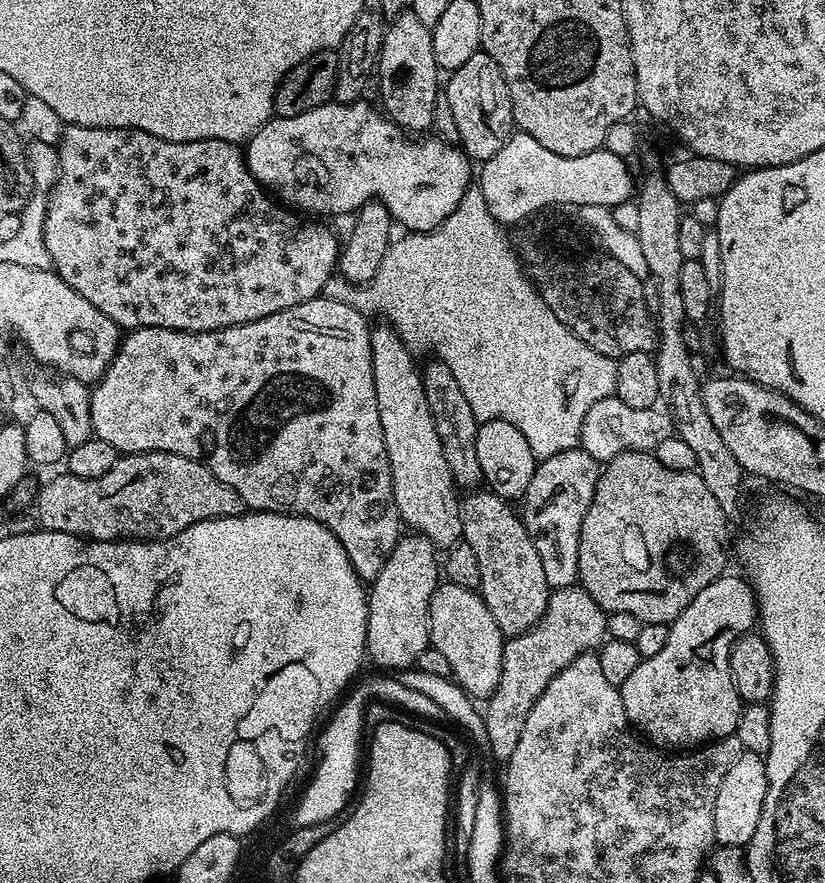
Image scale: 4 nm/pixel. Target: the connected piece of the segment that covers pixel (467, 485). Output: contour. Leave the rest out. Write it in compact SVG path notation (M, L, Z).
M435 358L429 361L429 364L422 368L426 402L430 406L430 418L434 418L434 430L438 430L438 438L442 442L446 466L450 466L452 481L457 489L475 489L484 478L482 466L478 466L478 450L474 450L480 424L474 410L470 410L470 402L466 402L466 394L462 394L462 386L458 386L458 378L450 374L450 366Z

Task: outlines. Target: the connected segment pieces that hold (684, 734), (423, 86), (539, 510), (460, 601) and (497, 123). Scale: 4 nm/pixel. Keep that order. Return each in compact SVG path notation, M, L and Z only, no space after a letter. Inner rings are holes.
M723 575L714 582L710 582L710 586L706 586L706 590L702 590L698 594L698 598L694 598L694 602L690 602L690 606L686 606L686 610L682 610L682 614L678 614L678 618L668 625L666 646L662 646L662 651L660 651L659 654L654 654L654 658L641 659L638 670L634 670L634 674L630 674L630 678L626 678L626 682L619 685L622 706L628 715L628 723L632 725L637 733L647 737L653 745L663 746L668 750L688 750L693 746L703 746L713 740L720 740L724 736L731 736L736 731L742 701L732 681L732 675L730 674L730 654L732 653L732 647L736 639L740 636L744 636L747 632L753 631L753 629L757 627L758 609L756 606L756 594L753 592L752 586L748 583L747 579L728 579L729 577L727 575Z
M410 10L400 12L385 27L383 44L380 47L380 57L377 60L376 79L378 78L378 88L382 100L380 104L385 115L395 121L400 128L412 134L420 134L423 133L420 131L424 129L431 129L434 102L440 91L438 75L440 75L440 69L434 58L431 29L424 26Z
M577 446L539 461L530 486L526 486L522 519L534 542L534 550L538 550L538 558L542 558L549 589L570 588L577 583L582 518L586 518L586 510L590 510L601 471L601 461L590 458L584 448Z
M441 583L430 598L428 638L431 647L440 650L449 662L451 679L459 684L468 696L491 696L502 674L502 650L506 637L502 630L498 630L498 622L494 622L494 614L490 614L479 591L457 584Z
M481 50L464 65L458 66L458 70L454 70L447 79L446 93L450 110L454 113L459 147L472 162L494 158L494 154L506 146L514 131L510 94L506 90L502 70L498 70L498 62Z

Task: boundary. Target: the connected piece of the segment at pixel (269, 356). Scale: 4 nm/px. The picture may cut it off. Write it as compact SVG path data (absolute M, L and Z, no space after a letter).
M317 298L310 302L302 302L298 306L290 306L286 310L278 310L278 314L270 314L266 318L258 318L254 322L235 324L229 328L219 328L213 332L176 332L173 328L134 328L121 339L120 346L116 350L116 356L110 362L108 369L102 373L100 379L91 385L90 391L90 418L92 419L92 431L102 442L110 442L110 446L116 448L117 453L131 454L133 452L169 452L170 454L182 454L191 460L201 460L218 478L218 482L226 482L238 498L242 498L245 509L253 512L281 512L287 516L305 516L322 522L342 542L354 570L359 574L361 581L371 582L378 578L378 570L386 566L386 558L390 558L390 550L400 541L402 535L402 521L398 514L398 506L394 502L394 490L392 489L392 471L390 470L390 458L386 450L386 442L382 434L382 418L378 410L378 394L374 394L374 366L372 365L372 350L370 348L370 324L367 324L365 313L359 308L353 308L351 304L340 300L324 300Z

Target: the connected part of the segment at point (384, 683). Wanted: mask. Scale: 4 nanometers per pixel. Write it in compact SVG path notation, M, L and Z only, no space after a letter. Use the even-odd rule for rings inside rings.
M376 674L360 684L359 682L347 693L348 698L337 708L318 740L320 750L320 762L318 768L307 786L296 810L297 827L306 825L325 824L333 821L334 816L339 817L346 809L347 802L356 786L358 778L358 744L362 738L364 726L364 710L372 700L397 704L416 716L425 716L428 720L445 719L441 706L426 695L412 690L410 686L404 686L402 682L388 674ZM388 676L391 676L388 677ZM346 806L346 807L345 807Z

